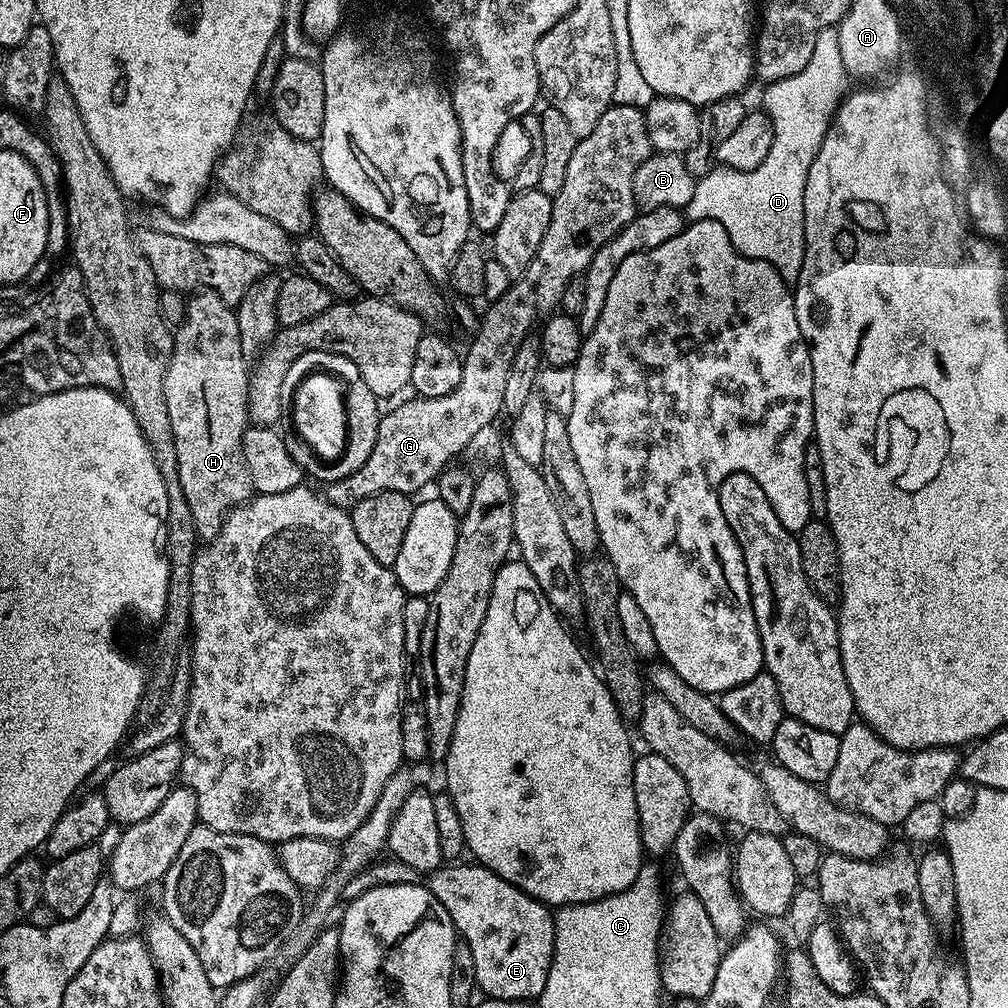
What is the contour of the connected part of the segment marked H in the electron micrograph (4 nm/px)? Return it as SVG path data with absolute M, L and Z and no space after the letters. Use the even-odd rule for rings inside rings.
M204 290L197 291L195 293L197 296L187 301L184 320L175 329L164 393L178 458L178 482L182 486L182 494L186 494L186 506L190 506L190 514L194 514L197 537L207 542L220 533L228 513L252 499L254 489L250 470L246 466L246 458L242 454L244 431L250 427L248 415L250 364L242 354L238 318L233 305L231 303L228 305L218 293L202 291Z

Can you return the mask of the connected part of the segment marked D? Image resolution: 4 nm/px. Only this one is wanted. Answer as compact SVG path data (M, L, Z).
M836 28L822 30L814 41L814 54L810 54L810 62L798 70L790 78L776 80L763 90L763 111L767 112L772 123L772 141L770 154L752 172L739 172L733 168L713 166L710 174L699 177L694 186L694 198L690 198L686 209L689 221L713 220L726 226L726 234L730 234L730 242L743 256L749 256L762 262L770 262L778 270L780 277L788 285L795 285L804 261L804 187L810 170L810 162L814 162L814 154L822 146L824 136L828 133L828 125L836 115L836 108L845 95L844 80L846 73L842 62L842 50L838 50Z

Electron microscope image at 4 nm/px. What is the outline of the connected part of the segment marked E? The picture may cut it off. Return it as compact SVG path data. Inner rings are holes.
M452 862L447 866L441 866L427 877L428 888L436 895L436 900L442 907L448 911L448 916L452 919L452 924L461 932L467 944L470 946L470 951L474 954L475 973L477 974L476 986L477 989L489 1000L523 1000L525 1002L535 1001L542 994L542 986L546 986L546 974L550 970L550 962L554 954L554 912L549 905L543 904L537 897L526 894L518 886L514 886L510 882L506 882L506 878L502 878L497 872L492 872L485 868L479 862L471 862L472 864L464 864L465 862Z

